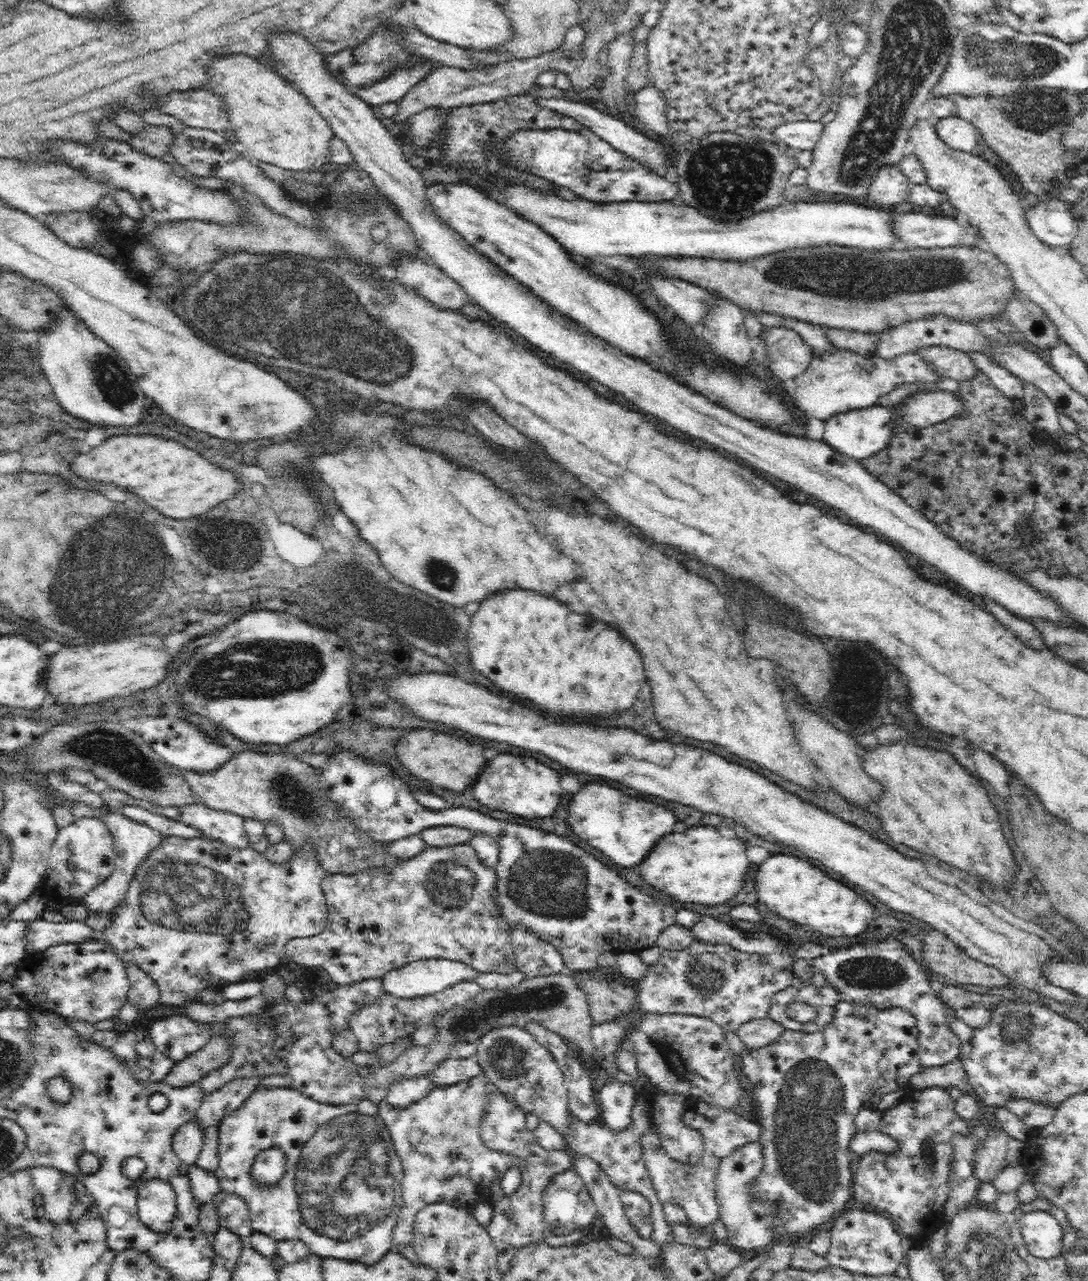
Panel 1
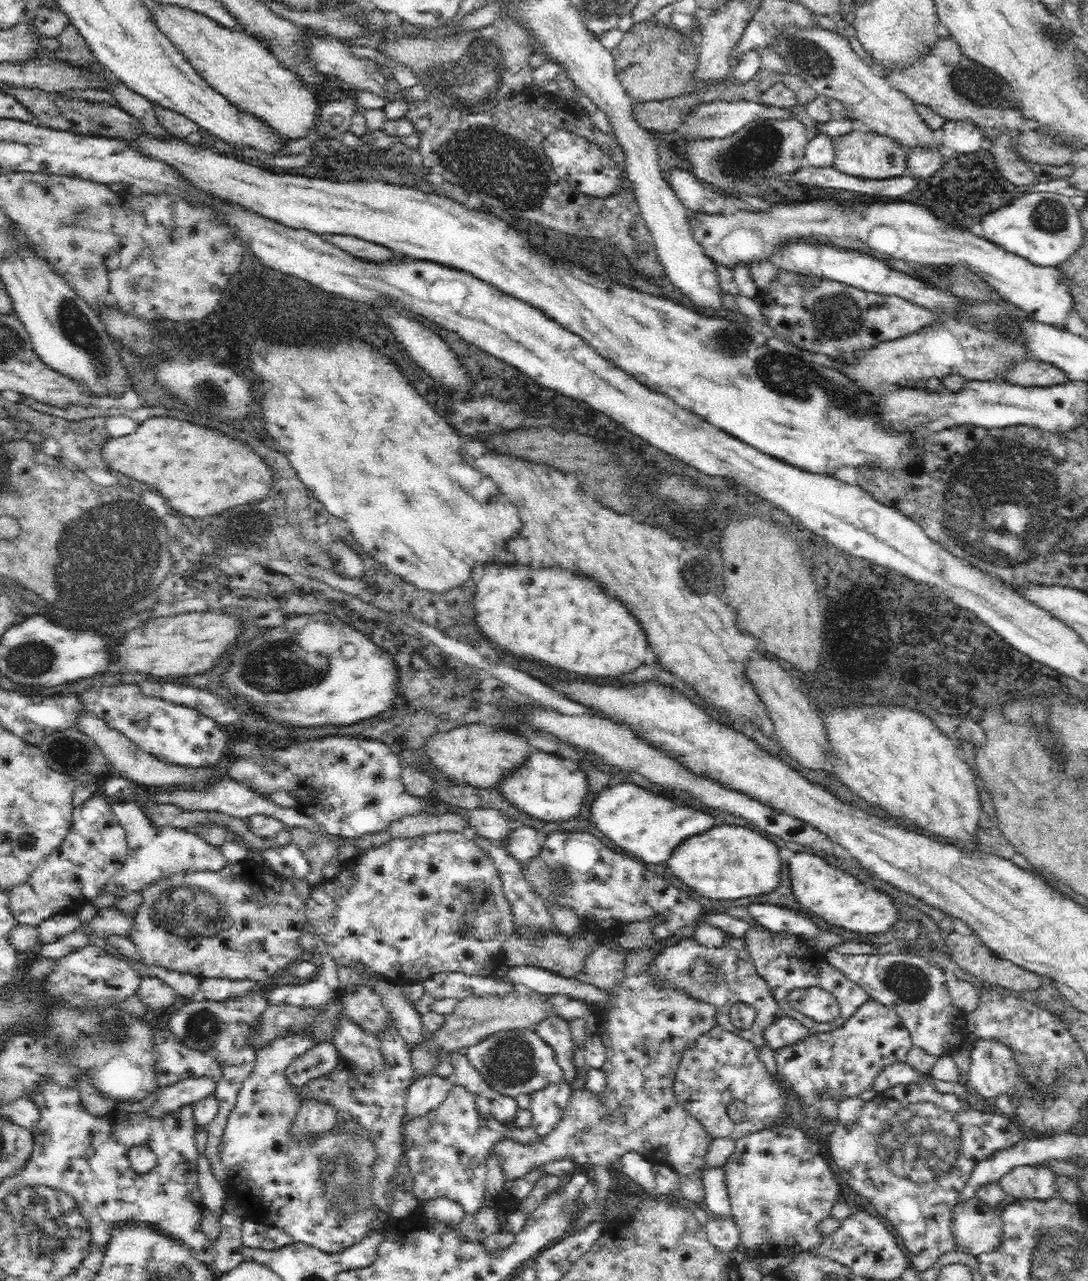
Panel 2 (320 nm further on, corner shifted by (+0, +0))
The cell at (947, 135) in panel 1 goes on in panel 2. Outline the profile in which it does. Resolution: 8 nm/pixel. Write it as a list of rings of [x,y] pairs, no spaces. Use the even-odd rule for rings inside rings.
[[[946,120],[941,128],[944,134],[943,145],[946,148],[952,148],[960,155],[972,155],[981,149],[982,133],[976,126],[970,126],[966,122]]]

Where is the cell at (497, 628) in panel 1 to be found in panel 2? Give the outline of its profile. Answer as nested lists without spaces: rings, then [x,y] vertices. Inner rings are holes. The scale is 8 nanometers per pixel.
[[[488,566],[474,596],[474,610],[480,632],[502,654],[526,658],[540,666],[550,666],[588,678],[614,678],[630,674],[644,664],[648,650],[644,630],[640,630],[636,618],[618,600],[598,588],[596,582],[564,572],[504,570],[502,566]]]

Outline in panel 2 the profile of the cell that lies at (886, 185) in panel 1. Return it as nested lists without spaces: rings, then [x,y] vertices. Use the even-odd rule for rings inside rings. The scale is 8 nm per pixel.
[[[855,129],[835,140],[836,158],[833,166],[838,170],[866,180],[884,180],[896,178],[906,170],[907,150],[894,143],[888,137],[872,133],[867,129]]]

